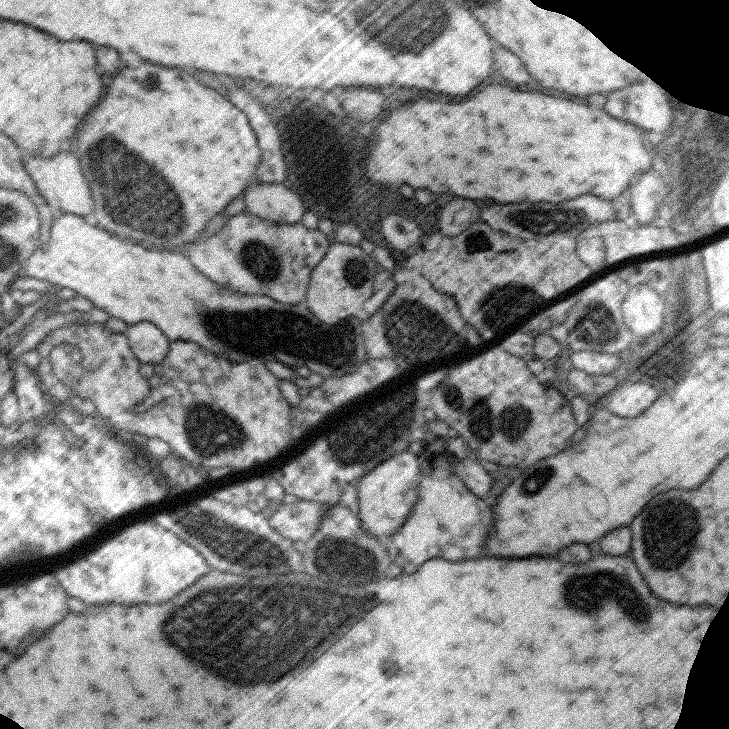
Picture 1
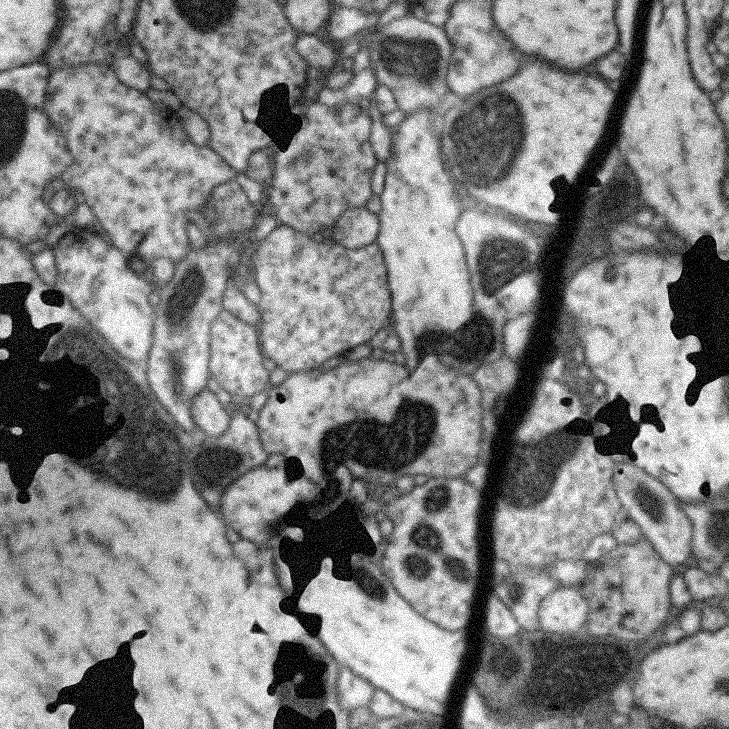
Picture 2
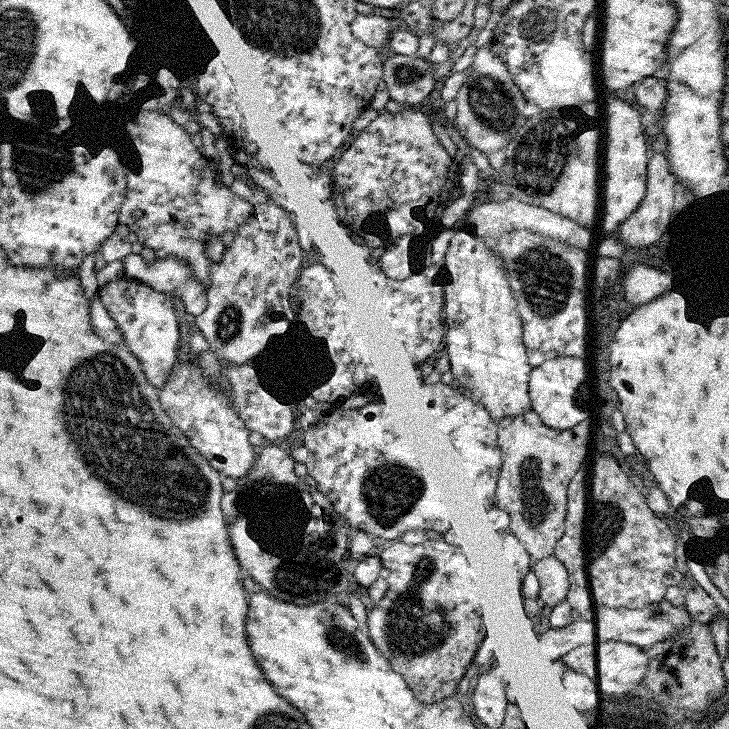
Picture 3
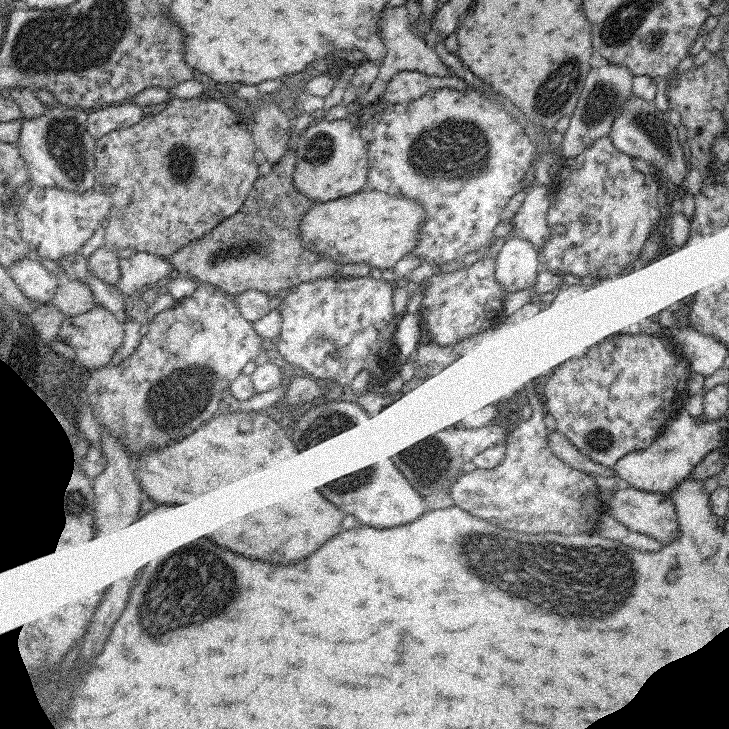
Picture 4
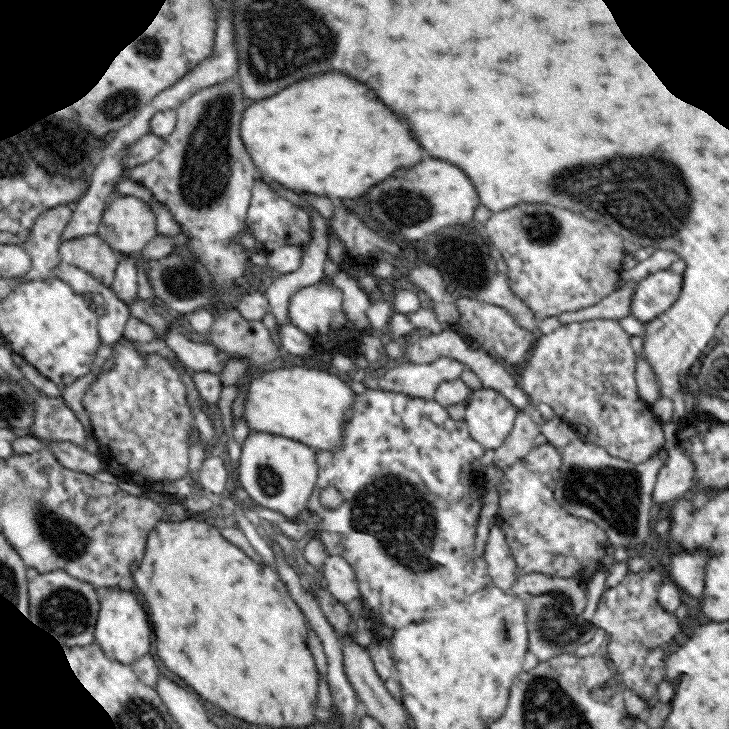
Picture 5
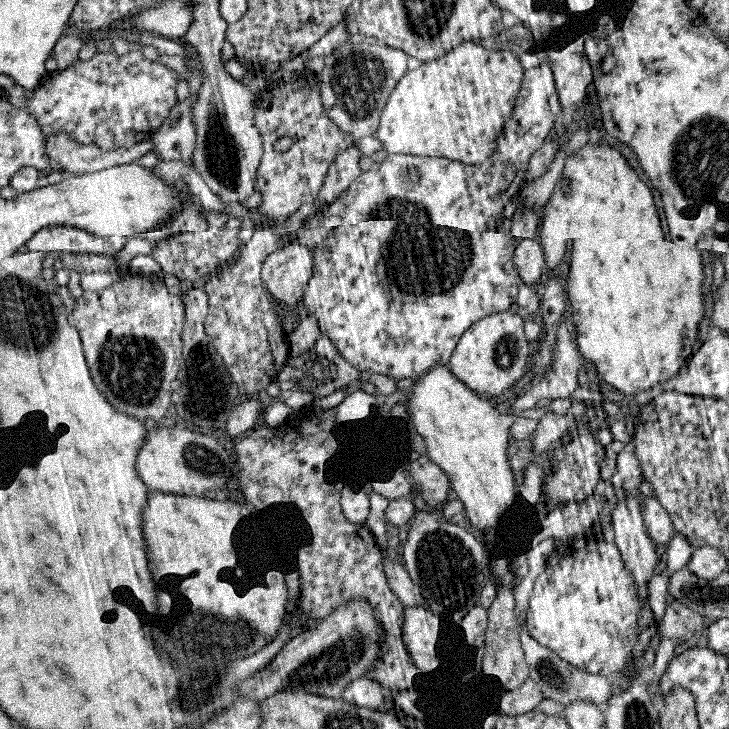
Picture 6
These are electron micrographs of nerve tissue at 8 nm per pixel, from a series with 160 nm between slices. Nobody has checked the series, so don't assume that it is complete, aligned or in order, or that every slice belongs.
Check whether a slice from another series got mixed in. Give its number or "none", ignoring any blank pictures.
none

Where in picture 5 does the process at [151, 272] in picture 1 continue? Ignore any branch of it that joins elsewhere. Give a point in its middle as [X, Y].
[305, 403]

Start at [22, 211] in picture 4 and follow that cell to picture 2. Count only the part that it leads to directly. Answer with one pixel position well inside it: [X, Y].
[562, 612]

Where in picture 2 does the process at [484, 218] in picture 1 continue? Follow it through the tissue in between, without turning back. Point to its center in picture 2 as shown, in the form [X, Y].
[649, 504]

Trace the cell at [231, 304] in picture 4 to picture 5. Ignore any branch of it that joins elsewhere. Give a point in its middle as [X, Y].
[202, 173]

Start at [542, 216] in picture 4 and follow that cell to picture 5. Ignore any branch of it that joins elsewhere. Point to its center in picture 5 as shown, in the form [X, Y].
[520, 438]

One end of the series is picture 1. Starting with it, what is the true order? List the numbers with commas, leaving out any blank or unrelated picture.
1, 2, 3, 4, 5, 6

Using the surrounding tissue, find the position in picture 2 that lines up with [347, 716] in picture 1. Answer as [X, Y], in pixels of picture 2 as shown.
[76, 556]

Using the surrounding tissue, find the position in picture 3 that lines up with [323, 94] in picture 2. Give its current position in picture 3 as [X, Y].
[394, 111]

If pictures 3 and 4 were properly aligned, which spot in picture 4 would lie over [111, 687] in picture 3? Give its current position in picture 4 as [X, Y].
[302, 681]

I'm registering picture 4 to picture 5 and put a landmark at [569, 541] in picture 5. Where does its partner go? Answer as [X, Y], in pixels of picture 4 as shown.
[622, 188]

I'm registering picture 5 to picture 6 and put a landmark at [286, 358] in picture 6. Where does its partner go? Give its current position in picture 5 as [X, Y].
[437, 337]

